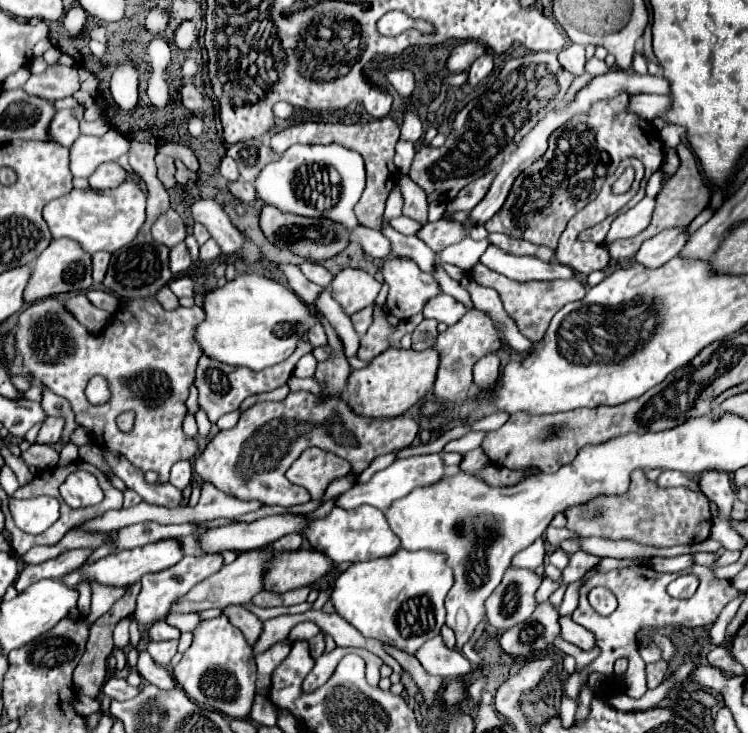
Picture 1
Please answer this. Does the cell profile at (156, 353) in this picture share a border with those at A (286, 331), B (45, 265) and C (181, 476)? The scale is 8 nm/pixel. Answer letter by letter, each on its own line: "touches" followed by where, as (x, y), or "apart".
A: touches (196, 326)
B: touches (43, 299)
C: touches (174, 463)

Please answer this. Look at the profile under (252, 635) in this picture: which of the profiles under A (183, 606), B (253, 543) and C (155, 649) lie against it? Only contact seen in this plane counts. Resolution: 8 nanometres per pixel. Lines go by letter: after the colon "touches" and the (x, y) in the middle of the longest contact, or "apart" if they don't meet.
A: touches (234, 604)
B: apart
C: apart

